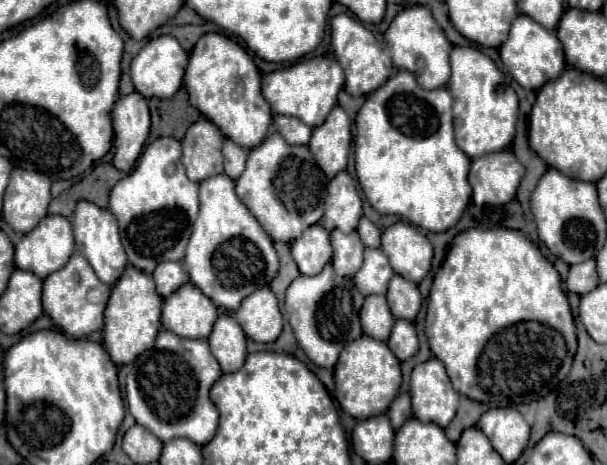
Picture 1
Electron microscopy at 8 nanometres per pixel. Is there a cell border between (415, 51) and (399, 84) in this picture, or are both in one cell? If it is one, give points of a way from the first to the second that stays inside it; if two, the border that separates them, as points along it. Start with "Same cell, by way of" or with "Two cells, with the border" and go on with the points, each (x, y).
Two cells, with the border (395, 70), (414, 72), (417, 75), (419, 84), (427, 90), (446, 87)

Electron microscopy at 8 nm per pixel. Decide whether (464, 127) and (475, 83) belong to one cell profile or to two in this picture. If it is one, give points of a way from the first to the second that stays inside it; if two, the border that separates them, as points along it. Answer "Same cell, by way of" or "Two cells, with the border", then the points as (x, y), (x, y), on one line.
Same cell, by way of (466, 128)

